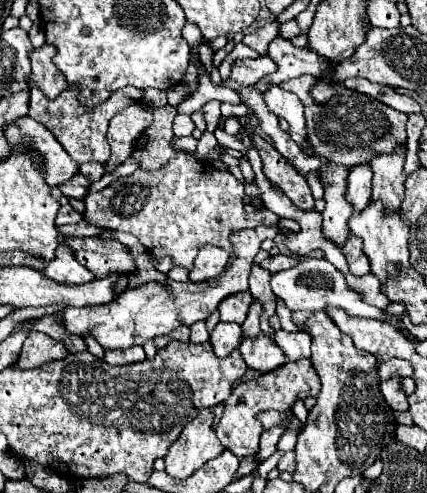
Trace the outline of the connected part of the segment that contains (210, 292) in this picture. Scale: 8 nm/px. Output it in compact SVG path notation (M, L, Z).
M256 226L250 230L242 230L240 234L236 234L236 238L232 238L232 244L236 246L236 254L230 256L230 262L222 274L212 278L212 282L204 282L204 284L202 282L200 284L194 284L194 282L182 284L182 282L170 280L166 286L172 290L172 298L168 298L168 294L164 294L164 290L160 290L160 286L162 286L160 282L148 282L138 288L128 288L110 304L92 306L92 308L86 306L80 310L66 308L62 312L56 312L56 316L62 318L62 326L66 328L68 334L78 334L78 336L88 334L88 336L96 338L104 350L122 350L122 348L130 348L134 344L144 344L146 340L152 340L154 336L168 334L170 330L178 328L178 324L192 326L194 322L208 318L216 310L220 300L226 298L228 294L246 292L250 266L252 266L254 256L260 250L260 244L266 238L274 238L276 234L278 234L278 230L270 228L270 226Z

